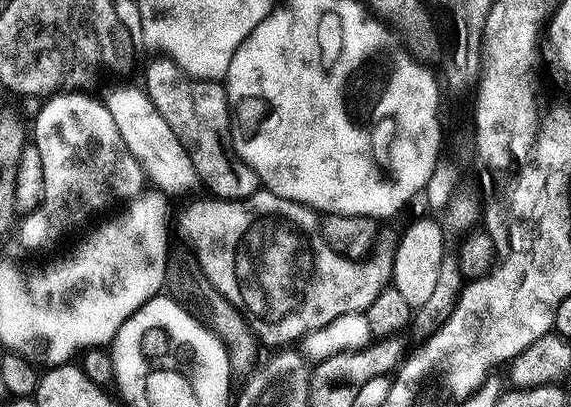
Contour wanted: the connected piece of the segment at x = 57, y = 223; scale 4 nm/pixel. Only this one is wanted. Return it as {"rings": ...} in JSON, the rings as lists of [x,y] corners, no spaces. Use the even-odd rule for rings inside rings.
{"rings":[[[66,91],[54,93],[44,102],[31,125],[31,145],[39,151],[39,160],[43,162],[43,195],[41,204],[31,213],[20,218],[17,237],[25,249],[49,249],[68,229],[77,229],[88,217],[96,215],[100,209],[108,207],[112,201],[128,203],[140,195],[147,185],[147,178],[141,165],[127,151],[111,111],[107,111],[104,100],[96,101],[93,95],[85,91]]]}

